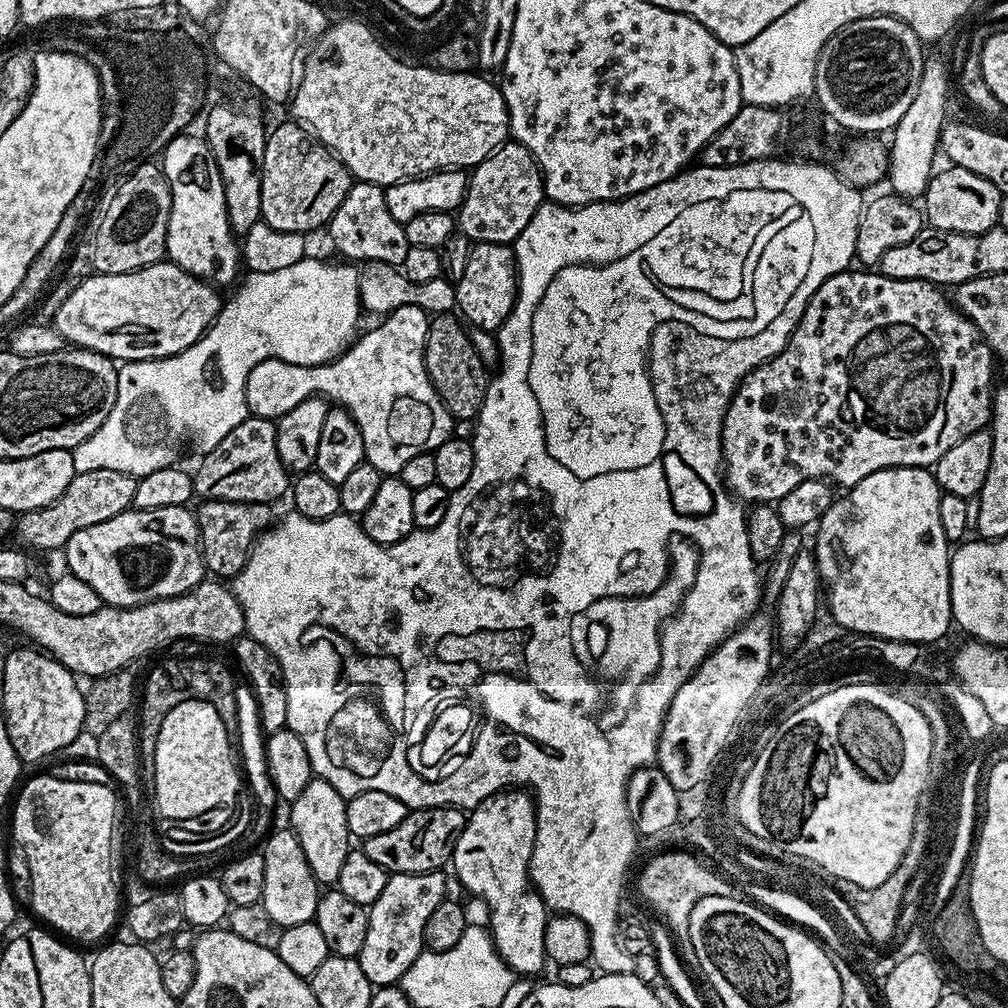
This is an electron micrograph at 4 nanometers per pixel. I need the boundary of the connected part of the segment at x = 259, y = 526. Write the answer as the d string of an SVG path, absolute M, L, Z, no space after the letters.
M200 500L198 506L200 509L196 508L194 513L200 531L200 548L205 569L216 578L237 576L246 566L248 553L260 533L273 523L273 505L233 500Z

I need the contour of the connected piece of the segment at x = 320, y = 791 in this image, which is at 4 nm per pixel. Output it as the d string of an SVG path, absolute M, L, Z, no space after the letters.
M314 778L308 783L306 790L302 790L302 794L298 794L298 798L291 801L290 808L290 831L298 838L302 854L306 854L306 862L310 862L310 870L317 885L335 885L342 865L346 863L346 854L350 851L350 837L346 826L346 797L338 794L338 790L330 786L330 782Z

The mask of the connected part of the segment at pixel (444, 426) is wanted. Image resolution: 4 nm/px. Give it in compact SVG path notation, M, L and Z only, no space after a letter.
M403 304L398 310L389 312L377 323L380 324L377 328L370 329L364 337L361 335L353 339L339 356L329 360L327 364L298 366L281 360L258 362L254 373L255 415L275 422L282 414L294 410L298 402L306 402L306 398L311 396L323 396L325 400L345 408L352 415L362 434L365 461L378 466L378 470L385 476L397 475L402 466L406 466L406 462L414 458L414 454L435 452L438 446L442 446L442 442L446 442L453 435L454 421L438 398L424 365L424 343L430 316L418 304Z

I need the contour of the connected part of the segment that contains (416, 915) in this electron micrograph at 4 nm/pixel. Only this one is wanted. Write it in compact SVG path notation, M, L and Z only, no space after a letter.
M398 872L389 875L386 890L368 908L368 929L366 942L358 957L362 971L374 986L392 986L401 980L414 966L414 962L425 951L424 931L426 921L434 906L445 900L445 873L435 872Z

